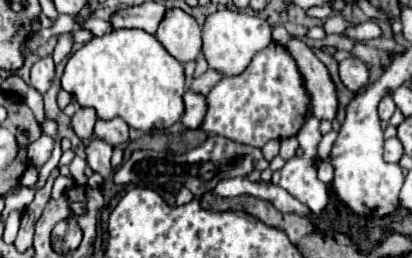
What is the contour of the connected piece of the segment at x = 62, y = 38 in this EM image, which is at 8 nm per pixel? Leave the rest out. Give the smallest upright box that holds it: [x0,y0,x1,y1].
[53,32,73,66]

